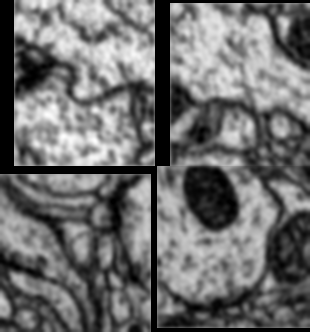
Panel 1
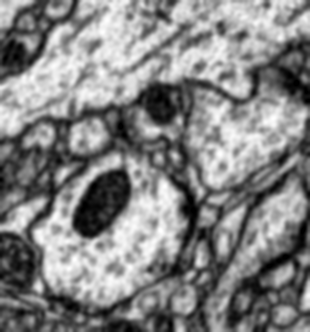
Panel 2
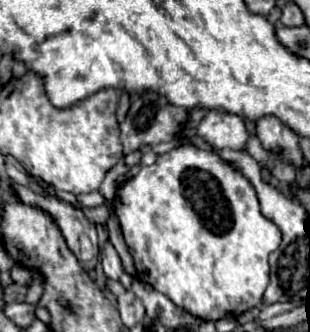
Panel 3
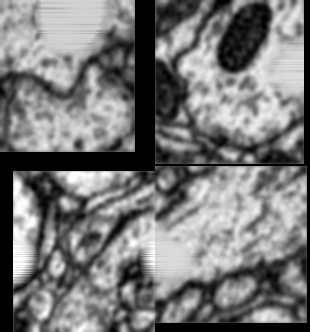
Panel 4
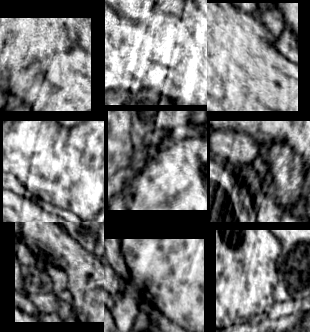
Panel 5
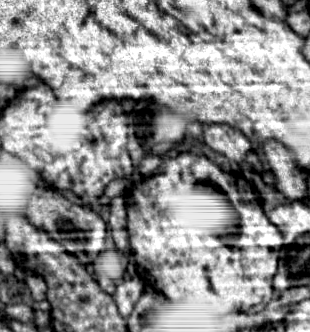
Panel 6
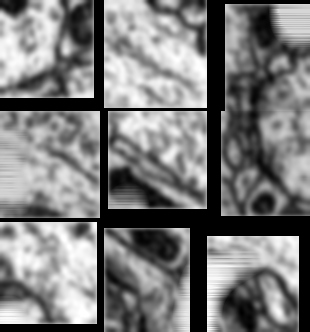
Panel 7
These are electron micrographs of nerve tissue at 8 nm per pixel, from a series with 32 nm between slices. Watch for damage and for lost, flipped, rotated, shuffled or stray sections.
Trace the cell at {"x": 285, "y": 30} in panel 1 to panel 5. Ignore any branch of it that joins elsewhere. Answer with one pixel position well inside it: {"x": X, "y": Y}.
{"x": 289, "y": 47}

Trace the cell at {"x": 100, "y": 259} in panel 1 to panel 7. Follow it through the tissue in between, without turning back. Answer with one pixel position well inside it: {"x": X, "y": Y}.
{"x": 233, "y": 153}

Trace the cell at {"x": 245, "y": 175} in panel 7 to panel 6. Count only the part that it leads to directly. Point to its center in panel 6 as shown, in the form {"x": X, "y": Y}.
{"x": 127, "y": 293}

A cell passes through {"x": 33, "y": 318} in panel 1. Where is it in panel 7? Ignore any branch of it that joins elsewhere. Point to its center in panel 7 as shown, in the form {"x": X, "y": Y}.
{"x": 115, "y": 325}

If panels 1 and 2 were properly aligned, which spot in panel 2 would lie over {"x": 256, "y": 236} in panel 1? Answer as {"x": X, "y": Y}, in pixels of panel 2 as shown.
{"x": 53, "y": 249}

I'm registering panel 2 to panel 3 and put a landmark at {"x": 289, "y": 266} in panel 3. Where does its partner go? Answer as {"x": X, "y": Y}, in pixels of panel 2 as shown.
{"x": 18, "y": 259}

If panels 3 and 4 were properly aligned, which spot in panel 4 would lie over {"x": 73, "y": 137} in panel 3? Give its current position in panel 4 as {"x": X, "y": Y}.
{"x": 53, "y": 118}

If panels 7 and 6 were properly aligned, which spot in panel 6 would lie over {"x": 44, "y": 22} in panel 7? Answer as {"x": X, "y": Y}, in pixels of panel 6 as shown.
{"x": 260, "y": 256}

